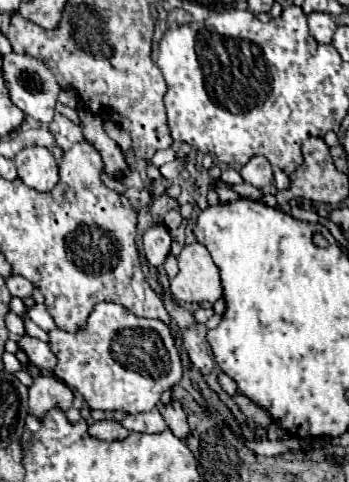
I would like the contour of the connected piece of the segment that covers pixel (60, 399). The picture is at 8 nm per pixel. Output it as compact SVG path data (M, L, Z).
M38 376L28 390L30 414L42 418L46 410L54 406L62 406L62 410L68 410L72 398L72 390L56 376Z

